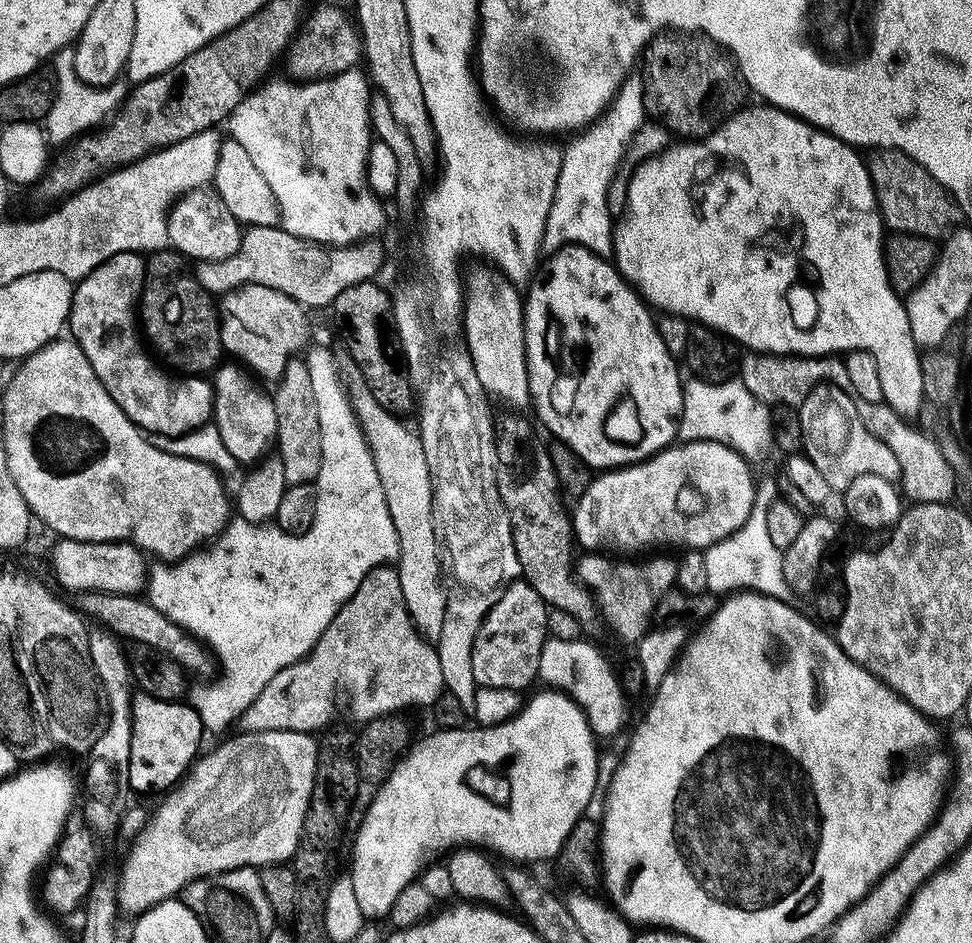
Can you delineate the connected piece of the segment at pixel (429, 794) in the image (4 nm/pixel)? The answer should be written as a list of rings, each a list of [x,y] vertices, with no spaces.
[[[559,690],[543,691],[534,693],[529,700],[527,697],[519,712],[509,720],[502,721],[501,724],[488,727],[448,728],[445,732],[436,732],[433,736],[426,737],[425,740],[417,739],[389,768],[384,783],[381,784],[366,810],[364,821],[356,832],[356,839],[350,845],[350,857],[352,856],[350,875],[354,882],[354,895],[358,897],[358,906],[362,906],[365,917],[387,917],[394,906],[394,898],[398,898],[398,894],[402,894],[402,890],[406,890],[406,886],[410,886],[419,877],[425,866],[431,865],[433,861],[440,858],[440,855],[443,857],[457,848],[465,846],[493,848],[498,855],[505,856],[508,862],[528,862],[524,860],[548,860],[551,856],[552,859],[559,857],[570,830],[574,830],[574,826],[584,815],[586,802],[590,802],[590,798],[597,795],[596,779],[600,776],[600,756],[596,753],[598,737],[588,725],[586,714],[572,701],[572,697]]]

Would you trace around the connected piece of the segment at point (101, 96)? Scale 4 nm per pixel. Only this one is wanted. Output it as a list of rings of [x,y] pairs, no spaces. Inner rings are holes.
[[[66,47],[56,52],[52,59],[52,67],[56,76],[56,92],[54,105],[50,113],[43,121],[42,127],[45,131],[47,143],[53,147],[64,146],[71,143],[77,136],[91,131],[105,123],[109,116],[118,108],[130,91],[129,83],[125,79],[116,80],[105,88],[90,87],[77,78],[74,70],[73,47]]]

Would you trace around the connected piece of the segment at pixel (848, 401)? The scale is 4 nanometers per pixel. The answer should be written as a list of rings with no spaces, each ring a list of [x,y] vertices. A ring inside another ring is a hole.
[[[822,383],[806,394],[806,398],[798,405],[798,411],[804,443],[803,455],[816,467],[816,472],[822,474],[833,493],[843,494],[850,482],[862,474],[876,474],[893,482],[899,481],[900,470],[893,451],[863,425],[851,391]]]

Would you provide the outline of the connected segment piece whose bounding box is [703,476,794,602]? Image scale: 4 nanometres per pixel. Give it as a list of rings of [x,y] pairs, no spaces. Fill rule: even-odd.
[[[761,477],[757,481],[754,506],[750,518],[734,534],[722,542],[711,544],[703,549],[706,558],[706,586],[713,594],[728,594],[733,590],[751,590],[764,596],[773,596],[775,600],[785,602],[793,599],[794,593],[783,577],[783,551],[774,546],[766,527],[767,511],[775,500],[779,499],[778,486],[773,477]]]

